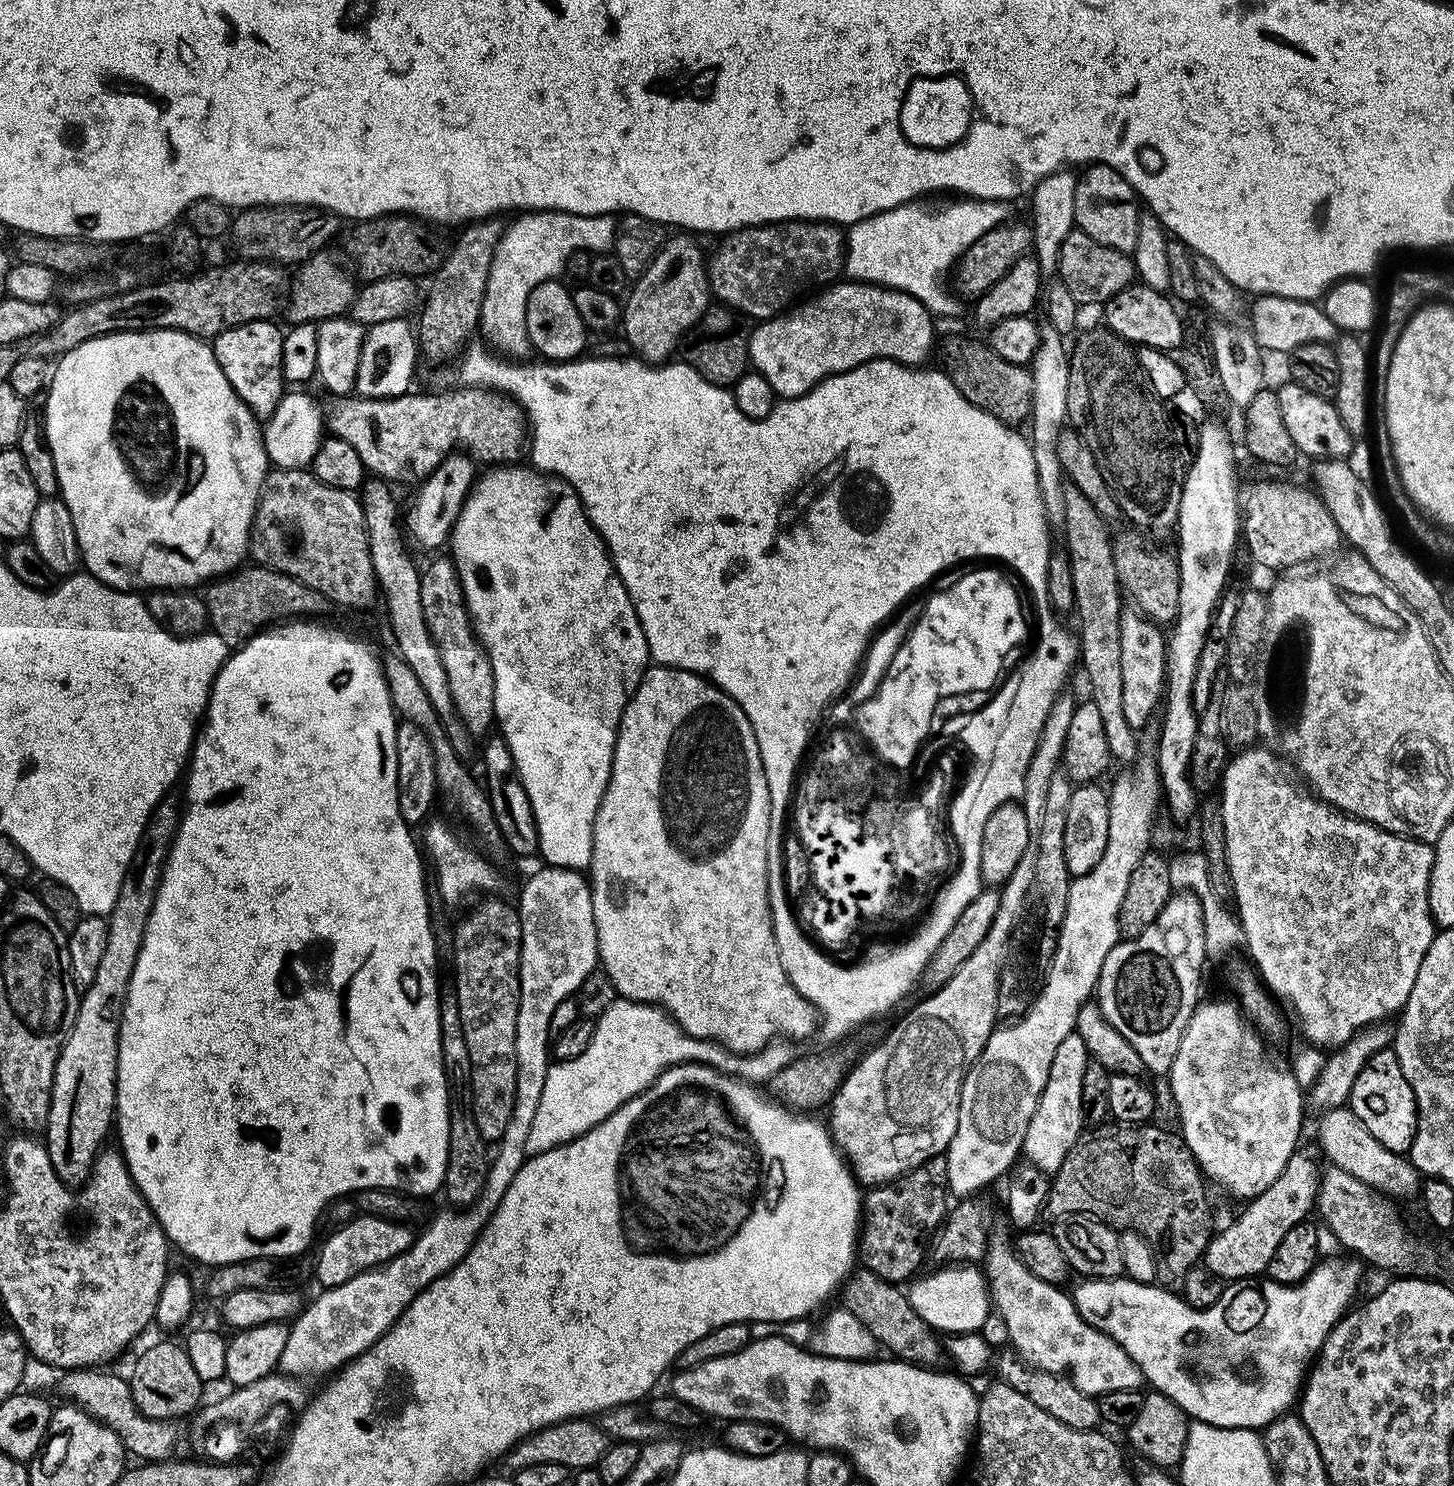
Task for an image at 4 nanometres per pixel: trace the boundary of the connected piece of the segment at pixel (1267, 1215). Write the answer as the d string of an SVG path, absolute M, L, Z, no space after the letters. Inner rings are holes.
M1297 1150L1290 1162L1286 1162L1286 1170L1282 1170L1274 1186L1266 1186L1262 1194L1251 1197L1245 1203L1248 1205L1208 1241L1208 1248L1202 1257L1203 1267L1213 1277L1225 1276L1228 1282L1240 1282L1267 1273L1274 1250L1278 1250L1278 1242L1282 1242L1282 1234L1286 1234L1290 1226L1305 1223L1309 1219L1308 1211L1313 1211L1317 1201L1321 1177L1322 1168L1316 1165L1315 1158L1304 1150Z

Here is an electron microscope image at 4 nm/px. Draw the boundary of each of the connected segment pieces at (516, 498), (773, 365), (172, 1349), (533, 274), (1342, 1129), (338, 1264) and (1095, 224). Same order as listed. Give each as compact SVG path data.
M513 462L507 466L492 466L487 469L488 472L479 477L473 483L469 493L464 498L464 504L460 507L460 512L456 515L456 520L452 523L450 533L450 545L452 544L452 552L450 551L450 559L456 565L456 573L460 579L460 585L464 591L464 604L468 608L468 616L472 619L472 627L476 629L476 636L480 639L485 650L488 652L489 658L494 666L494 706L496 707L496 724L502 733L504 741L510 746L510 754L514 754L514 762L516 763L516 772L520 776L522 786L526 786L526 794L530 798L530 806L534 810L534 822L538 830L539 855L544 855L543 863L548 866L559 866L561 868L575 868L584 870L592 863L592 831L594 830L594 818L598 814L598 806L602 802L602 794L608 785L608 779L612 773L612 759L614 758L614 746L616 745L616 732L620 728L620 719L624 713L625 706L628 705L628 698L632 695L637 684L640 683L641 676L644 675L650 664L648 655L648 647L646 646L646 634L642 634L642 626L638 622L638 614L634 602L630 598L630 594L626 590L626 586L620 581L620 575L616 572L616 567L612 565L611 558L608 557L607 551L601 541L600 533L596 527L588 520L588 515L584 513L584 507L578 497L576 491L569 486L567 480L563 480L561 476L553 475L551 472L541 472L539 468L525 466L523 463Z
M838 280L795 303L790 309L757 323L747 337L748 356L753 369L761 373L779 399L792 399L808 392L826 376L848 372L868 360L892 359L909 366L923 365L934 352L934 316L910 293L885 288L872 281Z
M164 1340L161 1344L152 1344L136 1360L130 1375L134 1402L142 1412L155 1420L179 1421L179 1416L197 1411L202 1381L190 1363L183 1343L171 1344Z
M543 209L541 212L525 211L511 225L505 227L500 235L498 246L494 250L494 258L490 262L490 278L486 278L486 294L482 298L480 323L482 332L493 340L501 353L512 358L520 358L524 351L529 351L528 331L526 330L526 306L530 302L530 294L542 282L557 279L565 271L567 259L575 251L588 251L591 254L604 254L616 243L615 215L602 214L576 214L554 209Z
M1350 1106L1329 1107L1323 1114L1325 1115L1320 1120L1320 1138L1331 1165L1350 1172L1352 1176L1382 1193L1394 1195L1411 1192L1412 1176L1414 1177L1411 1161L1401 1153L1384 1147Z
M357 1215L348 1223L341 1223L336 1228L337 1232L321 1246L320 1257L316 1260L316 1276L321 1280L321 1285L324 1288L333 1288L354 1278L354 1274L365 1272L367 1268L376 1268L379 1264L393 1260L395 1256L405 1252L412 1245L414 1239L414 1232L407 1227L409 1227L407 1223L387 1219L383 1215Z
M1089 164L1079 173L1074 190L1075 227L1090 238L1117 248L1120 252L1135 253L1138 222L1142 215L1142 208L1139 207L1141 205L1130 182L1126 182L1123 174L1109 164Z

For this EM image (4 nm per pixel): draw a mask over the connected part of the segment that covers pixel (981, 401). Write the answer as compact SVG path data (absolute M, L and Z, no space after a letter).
M948 336L938 352L944 355L943 371L958 386L958 390L979 408L992 412L1013 426L1019 420L1027 421L1032 410L1032 373L1023 364L1006 362L983 339L971 340L968 336Z

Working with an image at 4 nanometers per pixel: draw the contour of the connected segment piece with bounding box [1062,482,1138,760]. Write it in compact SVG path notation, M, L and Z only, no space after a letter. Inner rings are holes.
M1068 482L1064 485L1065 504L1062 529L1068 536L1066 551L1069 554L1073 574L1074 609L1080 615L1078 643L1081 648L1084 672L1092 687L1091 703L1098 706L1102 714L1102 724L1106 730L1108 751L1120 760L1132 760L1136 756L1137 729L1126 722L1122 712L1122 630L1120 613L1122 611L1122 589L1115 570L1112 553L1113 533L1106 528L1105 517L1094 506L1080 487Z

